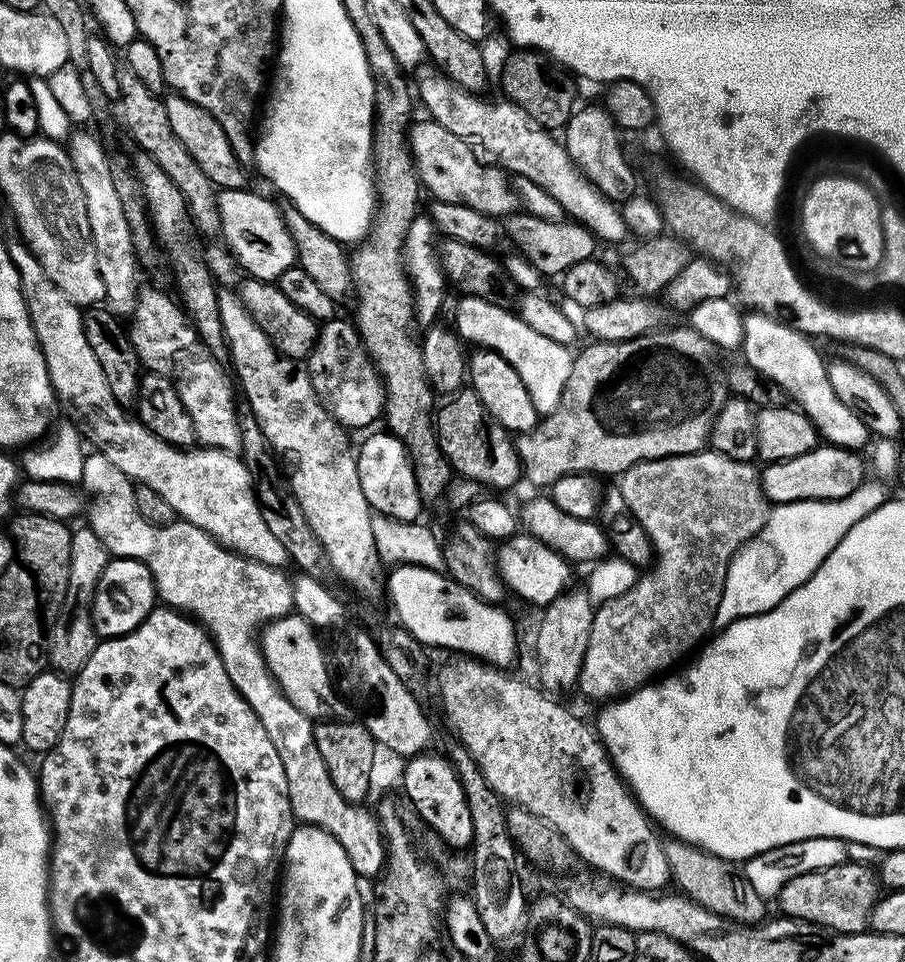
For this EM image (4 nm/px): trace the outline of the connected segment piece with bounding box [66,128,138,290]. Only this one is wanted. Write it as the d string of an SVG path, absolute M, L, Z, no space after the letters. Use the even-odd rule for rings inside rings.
M76 128L69 140L66 140L66 147L78 174L83 197L86 198L87 217L90 220L95 258L98 261L99 273L102 274L103 286L106 290L128 288L136 280L138 259L133 246L131 228L128 226L118 192L113 185L108 154L105 154L99 140L86 131L86 128Z

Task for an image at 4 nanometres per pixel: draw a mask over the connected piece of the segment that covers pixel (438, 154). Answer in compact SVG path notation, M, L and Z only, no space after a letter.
M424 118L421 124L416 122L411 125L410 155L420 184L427 191L429 188L435 199L464 204L493 218L509 215L515 209L516 198L503 171L496 166L484 170L479 160L481 157L474 151L473 145L458 138L458 134L450 134L450 130L446 130L435 120Z

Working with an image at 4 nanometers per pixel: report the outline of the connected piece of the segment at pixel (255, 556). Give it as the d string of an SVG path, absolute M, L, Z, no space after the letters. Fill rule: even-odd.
M15 243L8 244L8 252L20 275L20 289L44 356L52 391L72 407L75 423L100 443L97 445L106 458L131 481L145 483L156 490L181 521L200 527L217 544L243 557L274 568L285 567L289 561L288 552L282 542L270 534L270 526L266 526L262 518L254 481L243 459L217 448L178 448L155 436L139 419L127 420L125 409L112 397L103 363L94 350L90 350L90 342L86 342L82 309L50 282L46 270L42 270L27 244Z

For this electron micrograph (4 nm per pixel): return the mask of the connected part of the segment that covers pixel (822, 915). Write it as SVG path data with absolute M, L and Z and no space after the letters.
M845 862L838 866L798 874L798 878L790 878L790 882L786 882L786 886L782 886L780 891L779 911L783 915L792 916L795 920L805 920L829 932L847 934L865 931L872 918L872 907L876 905L882 888L873 869L871 872L864 864L852 863Z

